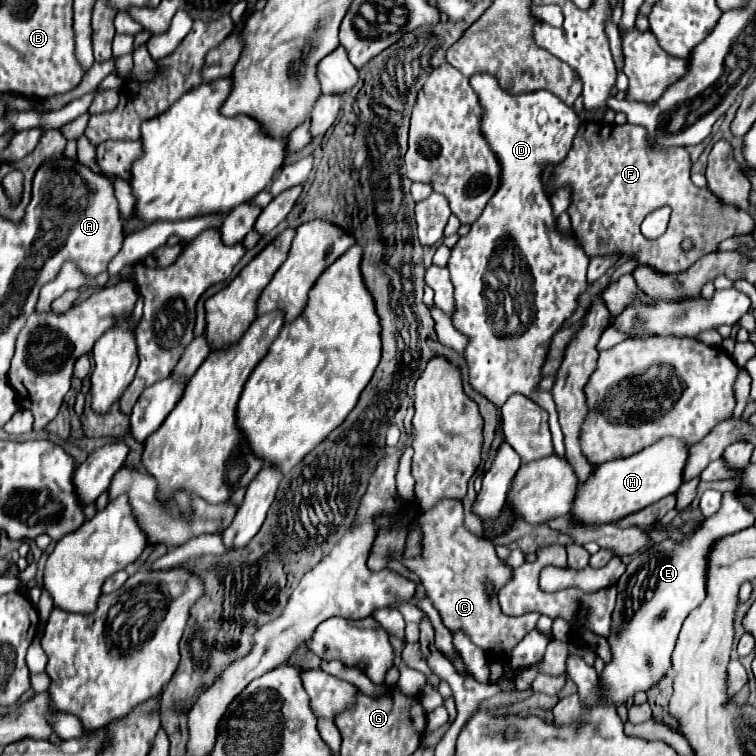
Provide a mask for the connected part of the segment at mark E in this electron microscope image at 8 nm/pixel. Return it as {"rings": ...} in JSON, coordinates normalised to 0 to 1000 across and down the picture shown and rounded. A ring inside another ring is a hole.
{"rings":[[[958,651],[950,680],[934,685],[926,693],[926,701],[913,706],[902,720],[878,714],[849,728],[828,749],[828,757],[815,770],[817,796],[810,812],[810,839],[804,844],[812,870],[796,889],[799,910],[794,910],[794,921],[804,931],[817,934],[844,913],[860,913],[862,902],[870,902],[884,889],[902,823],[934,788],[934,738],[944,714],[992,698],[995,693],[997,683],[984,675],[974,651]],[[878,807],[884,810],[873,817]]]}

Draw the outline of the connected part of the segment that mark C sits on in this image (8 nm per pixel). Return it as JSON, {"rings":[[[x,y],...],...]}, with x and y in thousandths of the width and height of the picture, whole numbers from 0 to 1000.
{"rings":[[[587,659],[577,664],[571,675],[553,680],[548,696],[553,696],[558,704],[558,733],[550,738],[537,738],[534,730],[519,730],[516,741],[529,741],[542,757],[553,759],[563,788],[582,810],[582,817],[590,831],[595,831],[598,836],[614,833],[622,847],[643,862],[651,862],[656,857],[656,873],[667,878],[669,865],[693,844],[693,839],[706,831],[714,815],[704,810],[688,817],[675,817],[664,812],[659,791],[648,791],[643,786],[643,767],[648,767],[656,780],[661,780],[677,762],[677,754],[664,741],[659,741],[651,717],[632,712],[614,698],[614,677],[608,661]]]}

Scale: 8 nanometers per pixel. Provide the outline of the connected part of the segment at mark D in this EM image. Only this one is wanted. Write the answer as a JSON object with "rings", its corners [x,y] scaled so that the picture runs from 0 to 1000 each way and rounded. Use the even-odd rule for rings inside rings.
{"rings":[[[627,98],[622,103],[622,114],[635,130],[635,140],[640,143],[638,153],[638,172],[656,201],[664,217],[664,243],[661,251],[646,265],[646,272],[635,283],[635,288],[624,296],[622,307],[606,317],[598,328],[598,339],[593,347],[595,368],[601,376],[601,399],[603,410],[598,415],[601,434],[619,444],[619,458],[614,460],[614,476],[619,481],[619,503],[622,511],[648,529],[653,537],[664,537],[672,524],[690,521],[709,529],[725,550],[725,563],[730,574],[733,598],[746,606],[746,577],[738,561],[738,545],[733,537],[730,521],[712,521],[712,508],[717,503],[717,484],[722,479],[722,468],[728,466],[730,444],[746,431],[746,426],[759,415],[765,407],[765,394],[775,384],[775,354],[778,341],[772,331],[762,323],[759,315],[743,312],[735,299],[735,288],[730,286],[730,272],[725,259],[717,249],[717,225],[725,217],[741,217],[767,169],[765,151],[741,135],[733,124],[714,119],[701,124],[675,127],[672,122],[661,119],[659,106],[648,98]]]}

